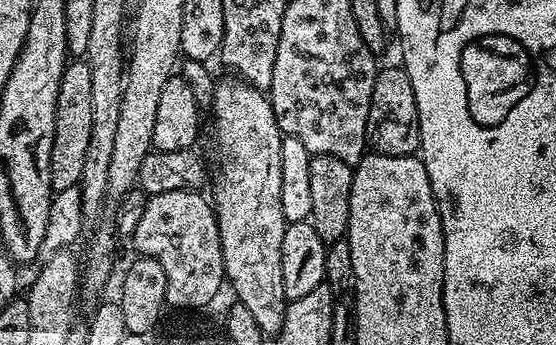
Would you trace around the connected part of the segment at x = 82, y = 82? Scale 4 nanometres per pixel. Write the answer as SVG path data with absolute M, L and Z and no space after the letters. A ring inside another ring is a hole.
M84 59L66 63L55 102L53 141L49 146L49 186L54 193L76 188L81 183L83 154L91 130L91 74Z

